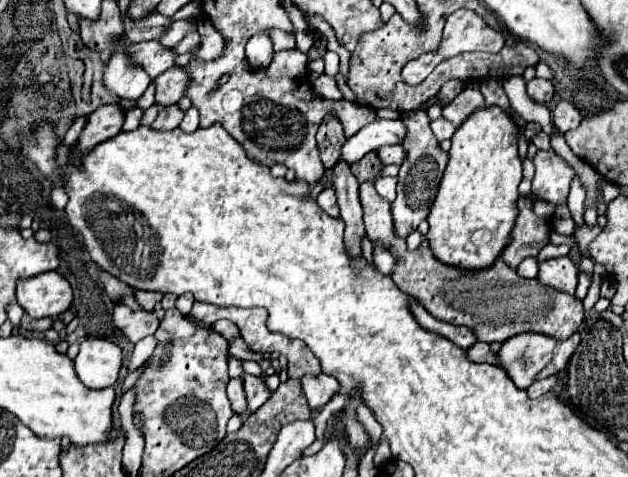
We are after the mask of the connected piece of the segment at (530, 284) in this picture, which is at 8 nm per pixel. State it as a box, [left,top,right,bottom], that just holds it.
[360,183,582,343]

